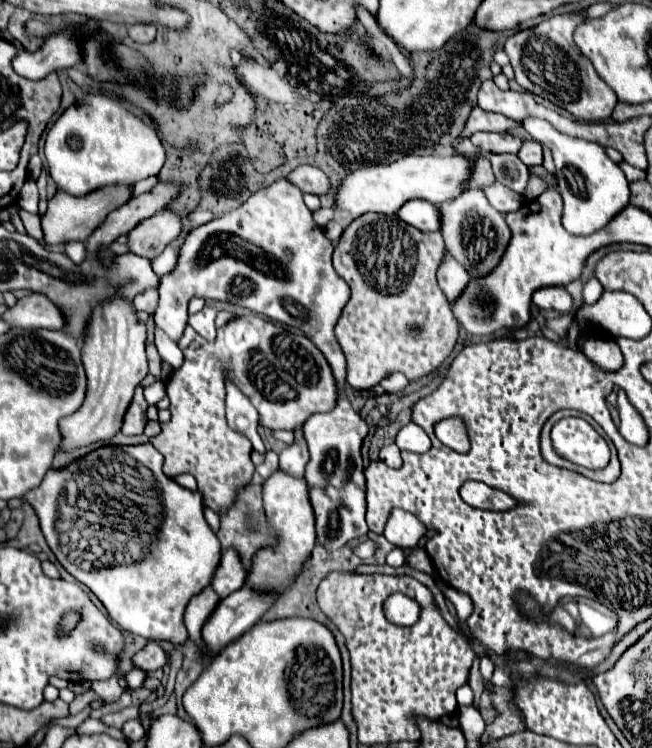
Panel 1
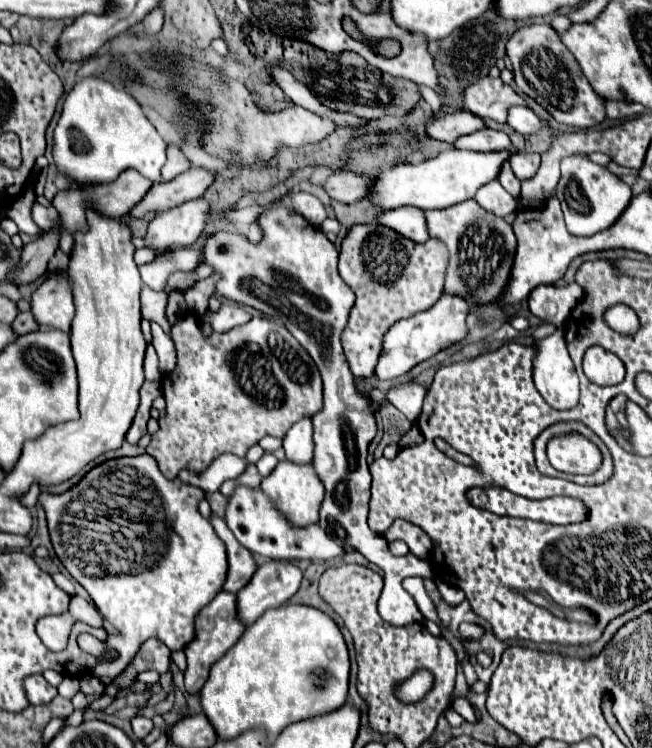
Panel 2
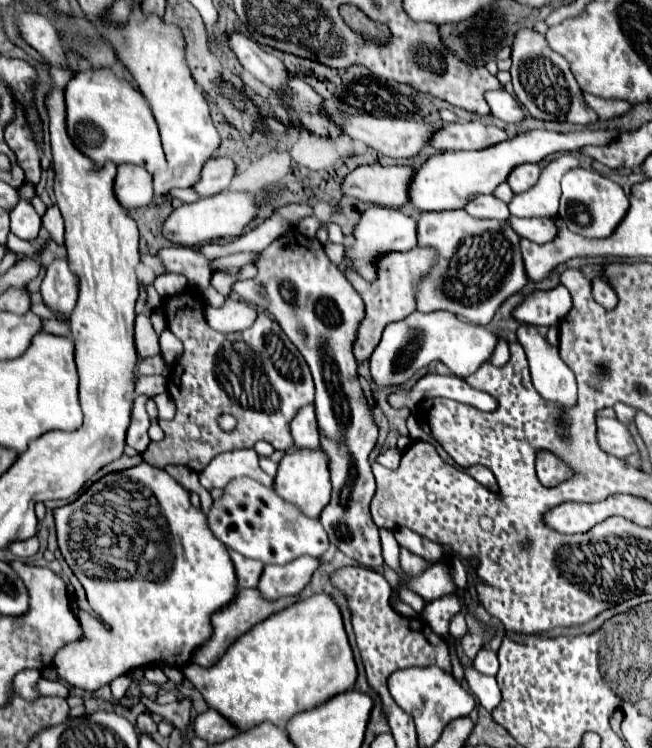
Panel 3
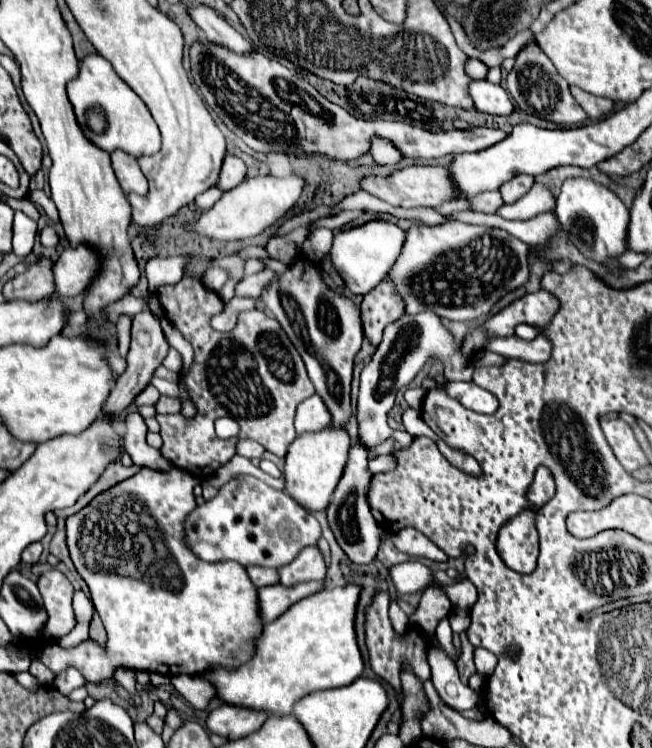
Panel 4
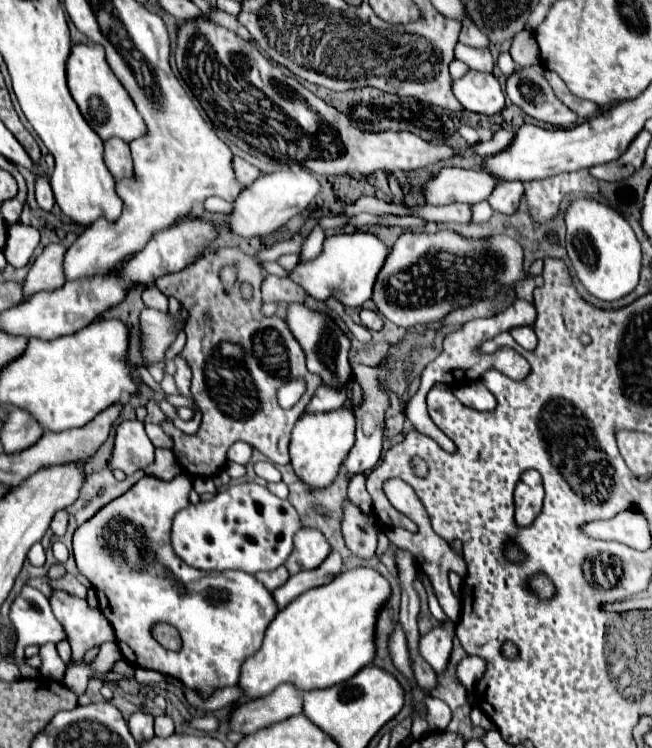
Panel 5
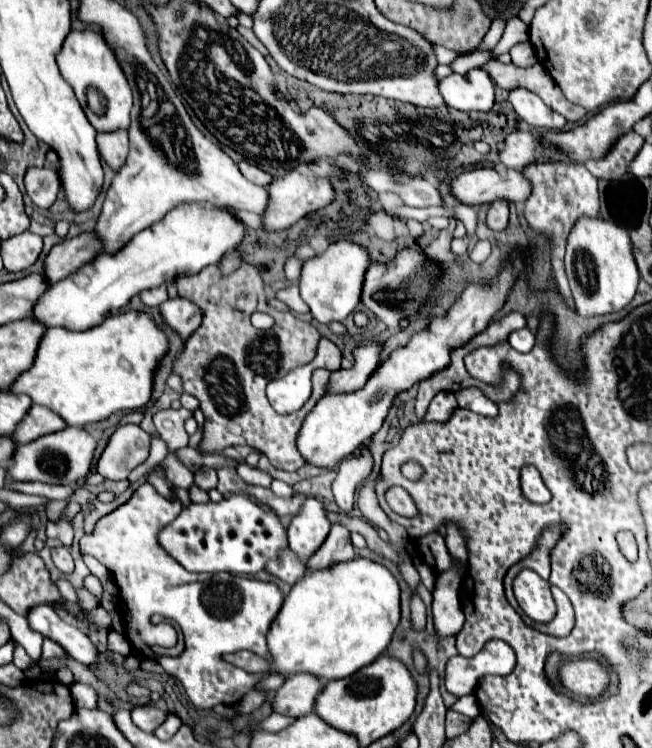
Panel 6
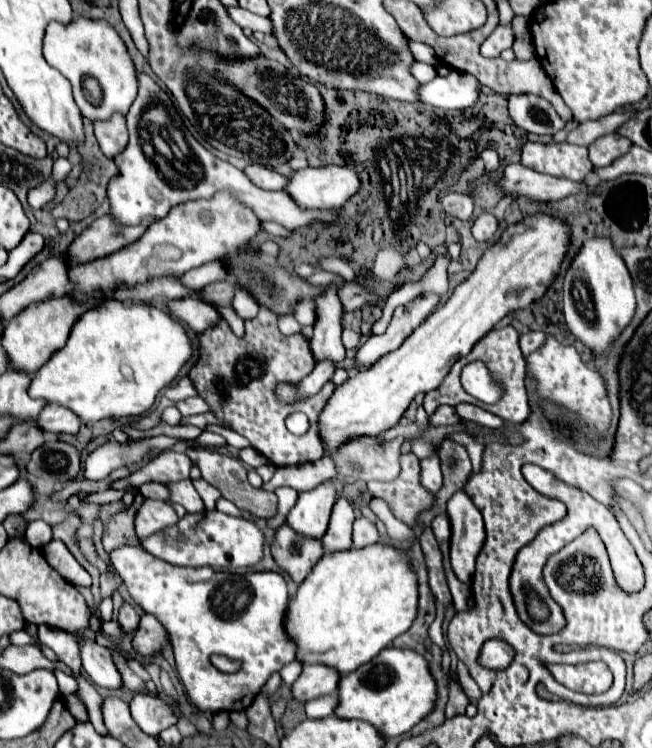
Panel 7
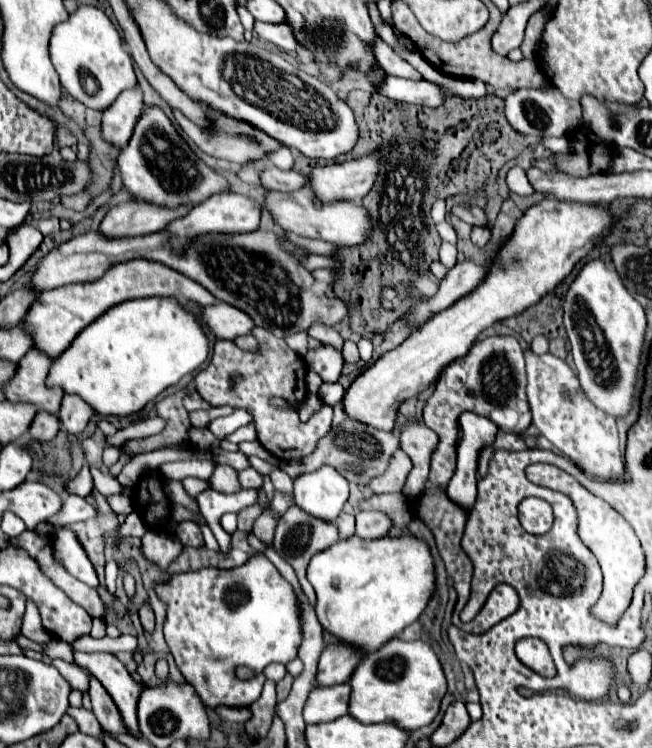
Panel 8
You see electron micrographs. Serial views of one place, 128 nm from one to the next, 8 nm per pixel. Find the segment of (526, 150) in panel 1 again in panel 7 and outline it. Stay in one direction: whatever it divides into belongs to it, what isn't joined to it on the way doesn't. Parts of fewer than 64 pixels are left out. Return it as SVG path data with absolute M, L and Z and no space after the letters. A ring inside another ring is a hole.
M482 212L476 220L474 220L474 226L472 226L472 234L478 242L488 242L494 238L498 230L498 220L494 214L490 212Z

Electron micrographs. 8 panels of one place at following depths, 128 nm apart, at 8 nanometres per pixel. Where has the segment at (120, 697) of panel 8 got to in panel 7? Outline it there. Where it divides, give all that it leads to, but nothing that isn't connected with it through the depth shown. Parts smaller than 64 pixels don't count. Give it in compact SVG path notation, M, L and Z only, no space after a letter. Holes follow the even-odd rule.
M76 632L76 638L80 640L82 668L86 670L90 680L94 684L102 684L104 688L118 688L122 684L122 680L112 662L110 650L96 644L96 640L86 636L84 632Z

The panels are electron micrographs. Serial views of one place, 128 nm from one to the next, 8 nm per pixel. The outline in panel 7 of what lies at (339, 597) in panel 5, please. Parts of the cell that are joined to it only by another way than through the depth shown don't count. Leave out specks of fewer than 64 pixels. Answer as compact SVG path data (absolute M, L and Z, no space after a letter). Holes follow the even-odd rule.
M372 544L360 550L350 548L350 552L324 554L292 596L286 608L284 630L296 644L296 660L300 664L324 664L338 674L348 674L378 656L378 652L388 648L396 636L404 634L416 616L416 606L416 574L410 570L406 558L392 546ZM212 655L210 660L216 668L227 673L236 672L242 666L241 661L233 661L221 655Z

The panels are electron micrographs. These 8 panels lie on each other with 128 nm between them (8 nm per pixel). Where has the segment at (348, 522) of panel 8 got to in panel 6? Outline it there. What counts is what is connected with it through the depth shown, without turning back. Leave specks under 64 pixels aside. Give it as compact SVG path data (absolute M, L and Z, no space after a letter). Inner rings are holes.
M362 448L358 456L342 460L338 476L332 484L334 500L342 512L348 512L354 506L354 492L372 474L372 468L374 468L374 458L368 448ZM332 526L326 542L320 546L320 550L308 558L306 562L306 574L326 570L334 564L348 562L354 558L354 546L350 542L350 532L344 526Z

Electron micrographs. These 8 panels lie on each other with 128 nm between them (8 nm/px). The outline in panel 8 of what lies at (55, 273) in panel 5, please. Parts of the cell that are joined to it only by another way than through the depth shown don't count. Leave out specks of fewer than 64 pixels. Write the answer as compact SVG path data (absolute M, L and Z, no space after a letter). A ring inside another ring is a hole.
M130 200L130 202L124 202L124 204L112 208L104 216L104 220L100 224L100 234L106 238L148 236L148 234L160 232L166 224L184 216L186 212L188 212L186 206L170 210L164 206Z

